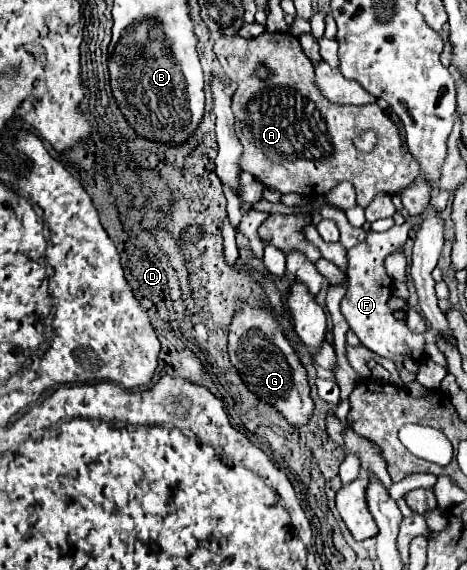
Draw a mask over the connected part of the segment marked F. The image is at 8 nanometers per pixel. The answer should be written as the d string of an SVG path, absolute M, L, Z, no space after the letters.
M418 215L408 219L403 226L393 226L385 232L369 232L369 236L361 244L349 248L349 252L347 252L349 288L347 288L345 298L341 300L341 312L365 348L369 348L371 352L375 352L381 358L395 360L395 362L403 362L405 358L413 358L419 362L425 356L423 354L425 336L411 332L405 322L401 322L393 316L393 310L387 304L391 298L393 278L389 278L385 272L385 258L397 246L405 244L407 232L413 225L421 224L422 220L422 216Z

